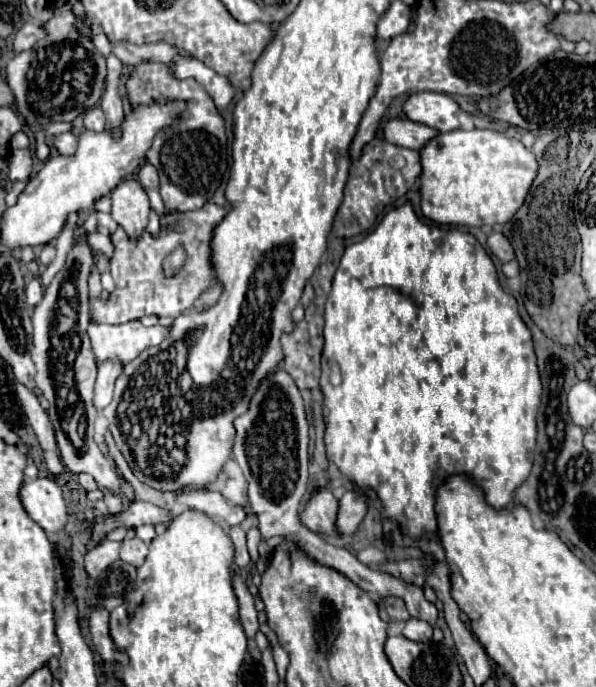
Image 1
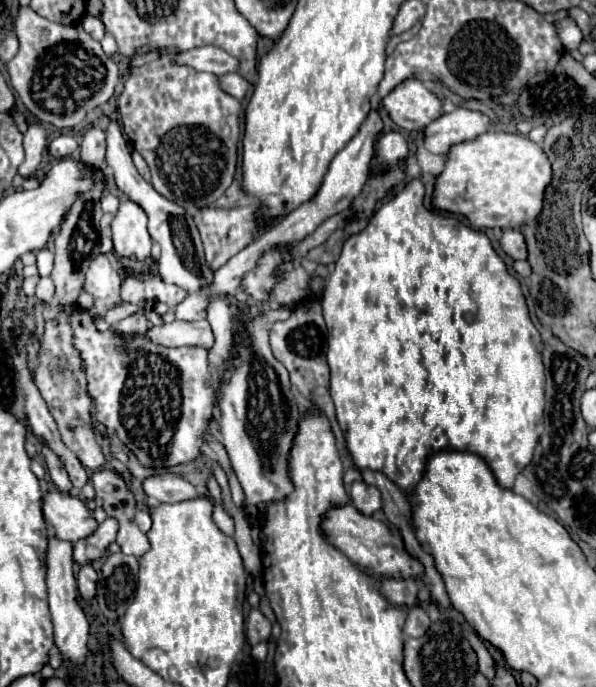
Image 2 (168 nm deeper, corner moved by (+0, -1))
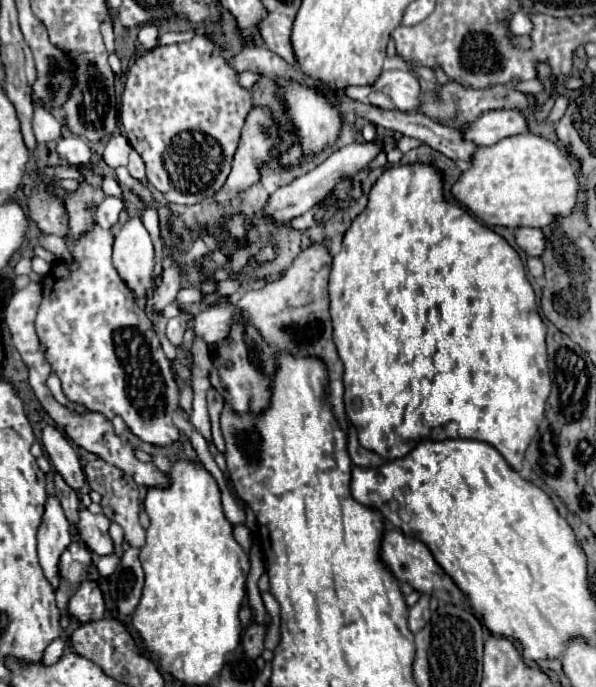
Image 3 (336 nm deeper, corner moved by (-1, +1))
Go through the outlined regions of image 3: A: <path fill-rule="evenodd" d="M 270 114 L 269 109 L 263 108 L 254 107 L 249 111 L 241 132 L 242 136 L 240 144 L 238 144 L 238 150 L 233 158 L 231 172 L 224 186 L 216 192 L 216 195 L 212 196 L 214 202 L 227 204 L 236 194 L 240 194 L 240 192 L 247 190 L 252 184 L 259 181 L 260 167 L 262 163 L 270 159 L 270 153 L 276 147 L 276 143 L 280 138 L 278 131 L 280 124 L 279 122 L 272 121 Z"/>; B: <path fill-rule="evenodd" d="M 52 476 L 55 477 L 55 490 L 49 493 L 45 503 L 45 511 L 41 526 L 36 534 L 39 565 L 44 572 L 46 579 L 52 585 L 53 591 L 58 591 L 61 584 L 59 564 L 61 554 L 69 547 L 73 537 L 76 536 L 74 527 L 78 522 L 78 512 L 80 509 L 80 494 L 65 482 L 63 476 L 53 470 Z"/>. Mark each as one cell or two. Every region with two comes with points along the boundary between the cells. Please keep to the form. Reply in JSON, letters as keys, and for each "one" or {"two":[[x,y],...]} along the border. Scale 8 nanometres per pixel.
{"A":"one","B":{"two":[[52,492],[58,499],[73,536]]}}

